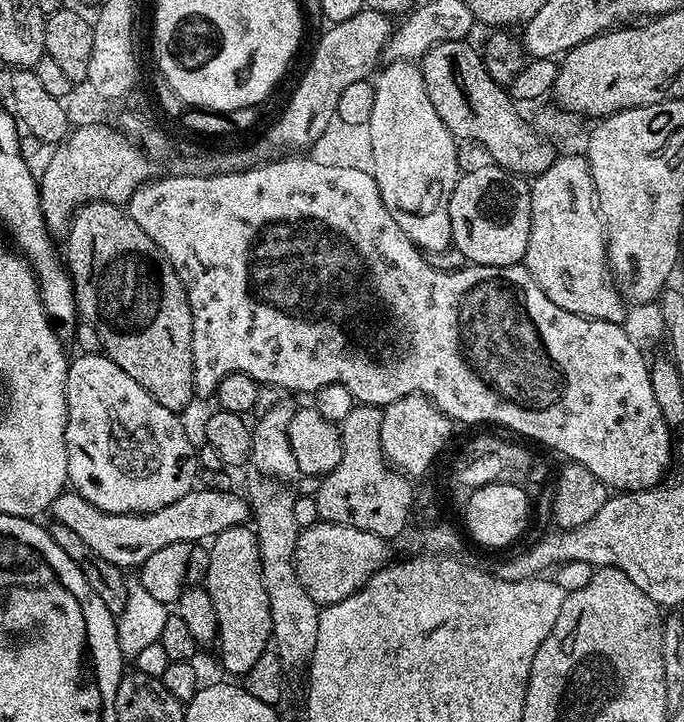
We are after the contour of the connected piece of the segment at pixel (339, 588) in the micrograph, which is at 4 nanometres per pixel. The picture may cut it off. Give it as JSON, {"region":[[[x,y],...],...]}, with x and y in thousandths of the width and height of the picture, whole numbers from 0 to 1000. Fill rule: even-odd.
{"region":[[[466,720],[440,733],[431,753],[433,794],[462,837],[469,841],[493,837],[522,820],[553,788],[566,781],[572,774],[567,759],[564,748],[539,735]]]}

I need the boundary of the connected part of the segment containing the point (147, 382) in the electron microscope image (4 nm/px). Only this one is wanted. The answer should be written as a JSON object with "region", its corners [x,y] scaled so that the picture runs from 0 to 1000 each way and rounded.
{"region":[[[139,277],[118,283],[105,295],[99,320],[92,328],[91,359],[105,386],[105,400],[111,409],[111,429],[117,443],[132,446],[143,457],[151,492],[159,493],[173,507],[184,512],[213,546],[219,546],[243,568],[263,573],[279,554],[284,554],[284,496],[281,470],[284,468],[284,440],[272,402],[249,363],[225,341],[225,330],[190,302],[190,296],[174,283],[156,283]]]}

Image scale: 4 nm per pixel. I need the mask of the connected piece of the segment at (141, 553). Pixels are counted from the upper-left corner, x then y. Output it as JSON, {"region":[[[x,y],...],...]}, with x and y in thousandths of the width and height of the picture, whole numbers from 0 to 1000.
{"region":[[[282,676],[235,706],[202,713],[161,713],[126,695],[108,679],[96,679],[76,697],[73,712],[83,724],[101,730],[126,751],[136,770],[154,773],[178,789],[205,785],[227,763],[254,751],[289,753],[298,747],[311,747],[325,734],[358,727],[368,715],[367,698],[358,686],[291,676]]]}

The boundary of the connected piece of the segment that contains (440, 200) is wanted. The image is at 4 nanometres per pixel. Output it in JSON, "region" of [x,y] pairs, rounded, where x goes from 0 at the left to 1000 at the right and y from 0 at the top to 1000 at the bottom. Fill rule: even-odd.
{"region":[[[601,83],[563,87],[548,107],[547,118],[547,152],[542,154],[537,175],[541,180],[542,206],[547,208],[542,241],[550,248],[553,269],[558,269],[564,291],[570,291],[570,302],[576,302],[582,313],[588,313],[588,324],[594,324],[594,330],[599,330],[608,343],[620,350],[652,346],[662,339],[658,319],[658,271],[675,242],[667,205],[670,197],[629,140],[613,90]]]}

